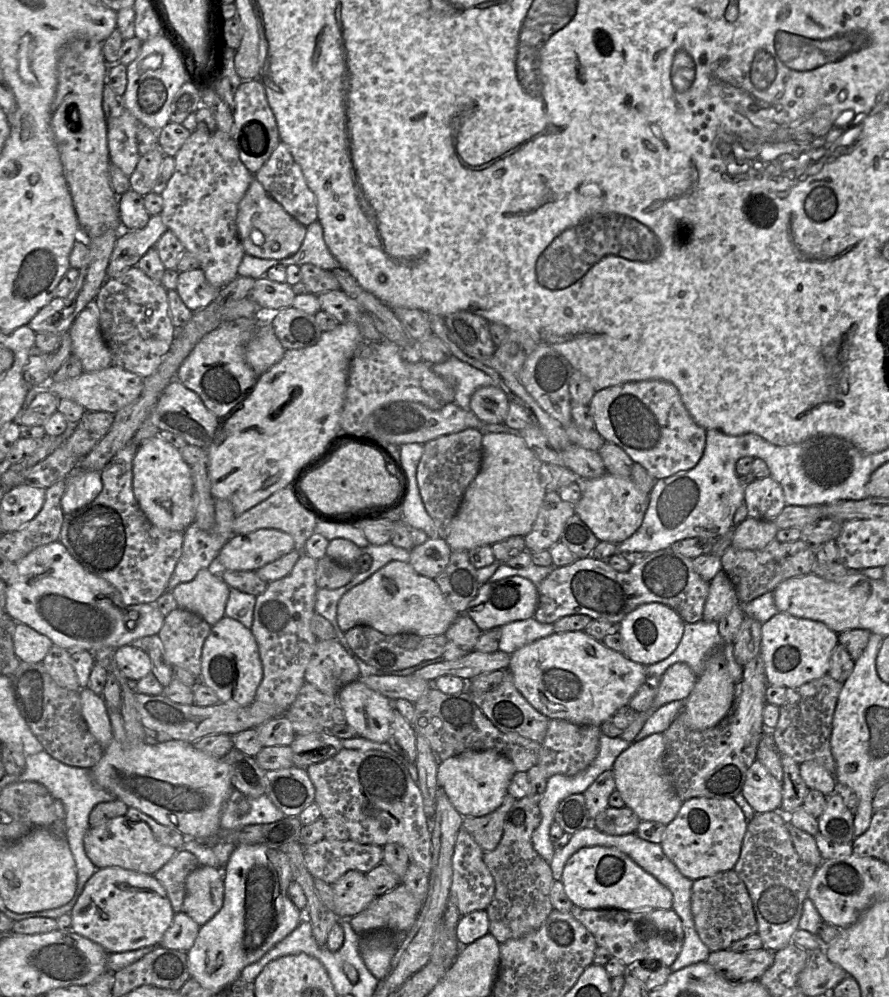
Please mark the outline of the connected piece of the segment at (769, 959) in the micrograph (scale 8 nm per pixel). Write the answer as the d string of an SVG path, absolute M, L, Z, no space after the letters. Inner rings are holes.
M761 948L749 952L734 952L729 949L710 952L706 962L733 981L759 980L774 962L776 951Z

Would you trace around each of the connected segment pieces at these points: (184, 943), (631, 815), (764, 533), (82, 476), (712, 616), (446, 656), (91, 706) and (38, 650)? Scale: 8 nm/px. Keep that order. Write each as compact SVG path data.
M183 912L174 916L171 926L164 933L160 945L167 949L188 952L193 946L200 927Z
M607 807L599 813L591 825L608 835L626 835L635 833L641 820L630 808Z
M747 517L735 529L731 547L742 550L760 550L776 539L779 528L772 519Z
M77 469L68 475L67 486L61 499L65 515L70 514L92 502L102 490L101 472Z
M722 569L710 581L709 594L705 602L702 620L719 622L738 604L741 603L736 589Z
M459 614L444 634L447 644L442 655L443 660L457 660L473 652L482 633L467 614Z
M89 688L80 689L80 702L82 716L90 732L105 750L113 738L106 702Z
M16 623L13 635L14 652L20 661L43 662L52 647L52 641L26 624Z

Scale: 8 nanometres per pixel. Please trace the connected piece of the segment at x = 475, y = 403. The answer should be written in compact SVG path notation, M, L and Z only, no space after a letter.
M494 385L478 388L470 398L470 410L487 424L504 423L508 405L506 393Z

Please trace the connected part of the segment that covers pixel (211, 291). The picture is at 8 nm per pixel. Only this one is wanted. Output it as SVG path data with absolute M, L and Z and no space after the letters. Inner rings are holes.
M199 269L180 272L176 292L192 312L208 306L220 293L221 288L212 286Z

